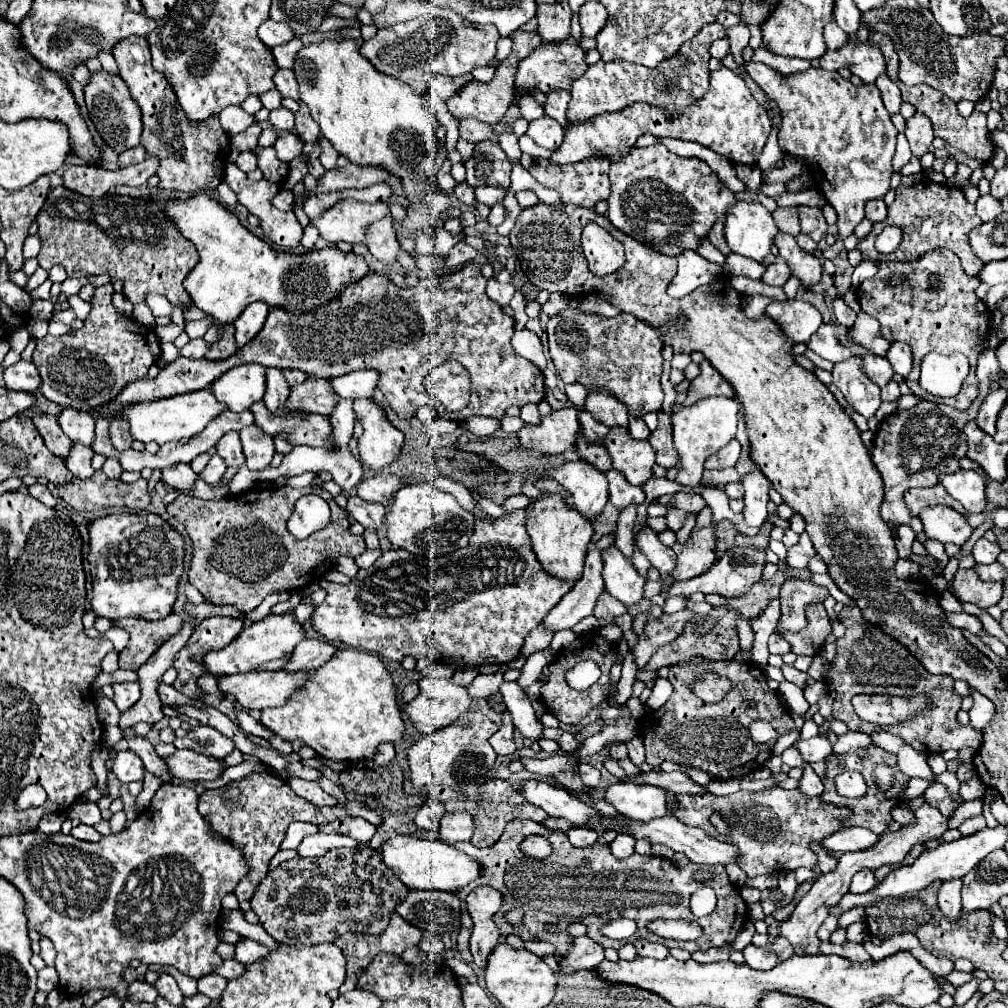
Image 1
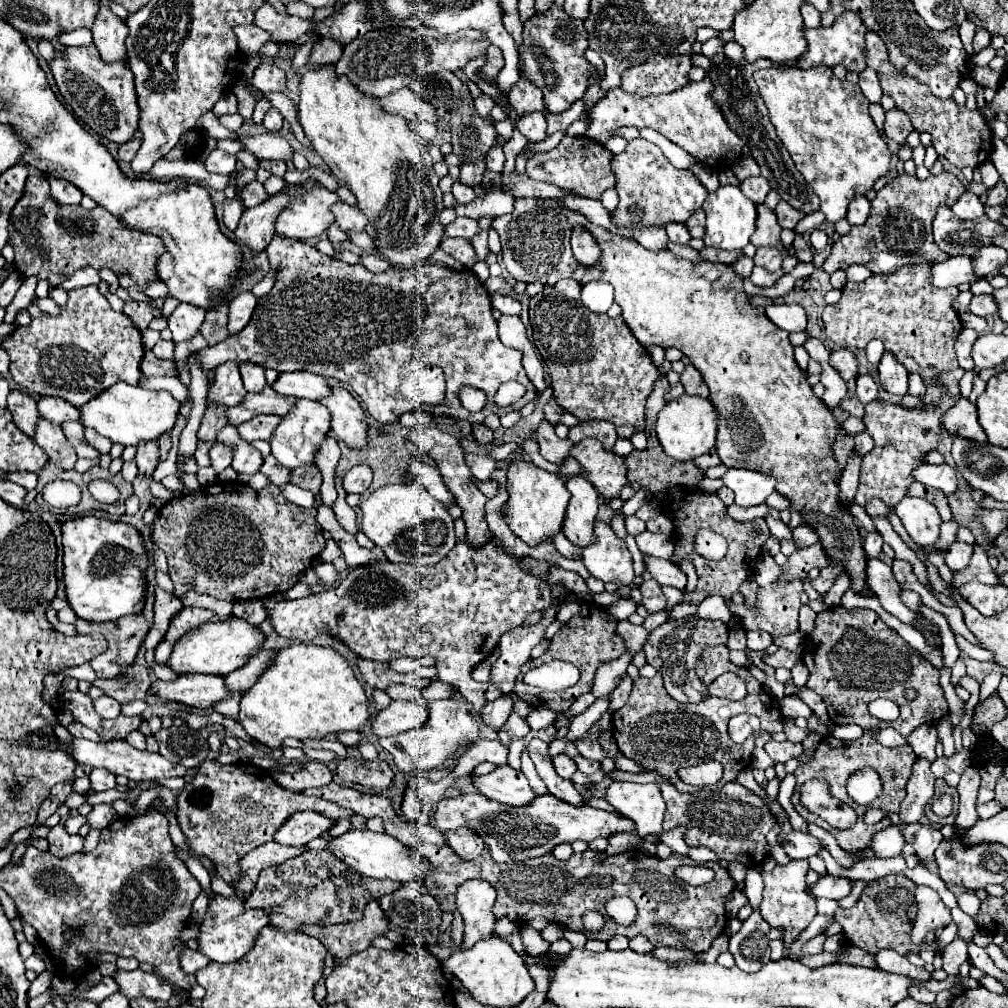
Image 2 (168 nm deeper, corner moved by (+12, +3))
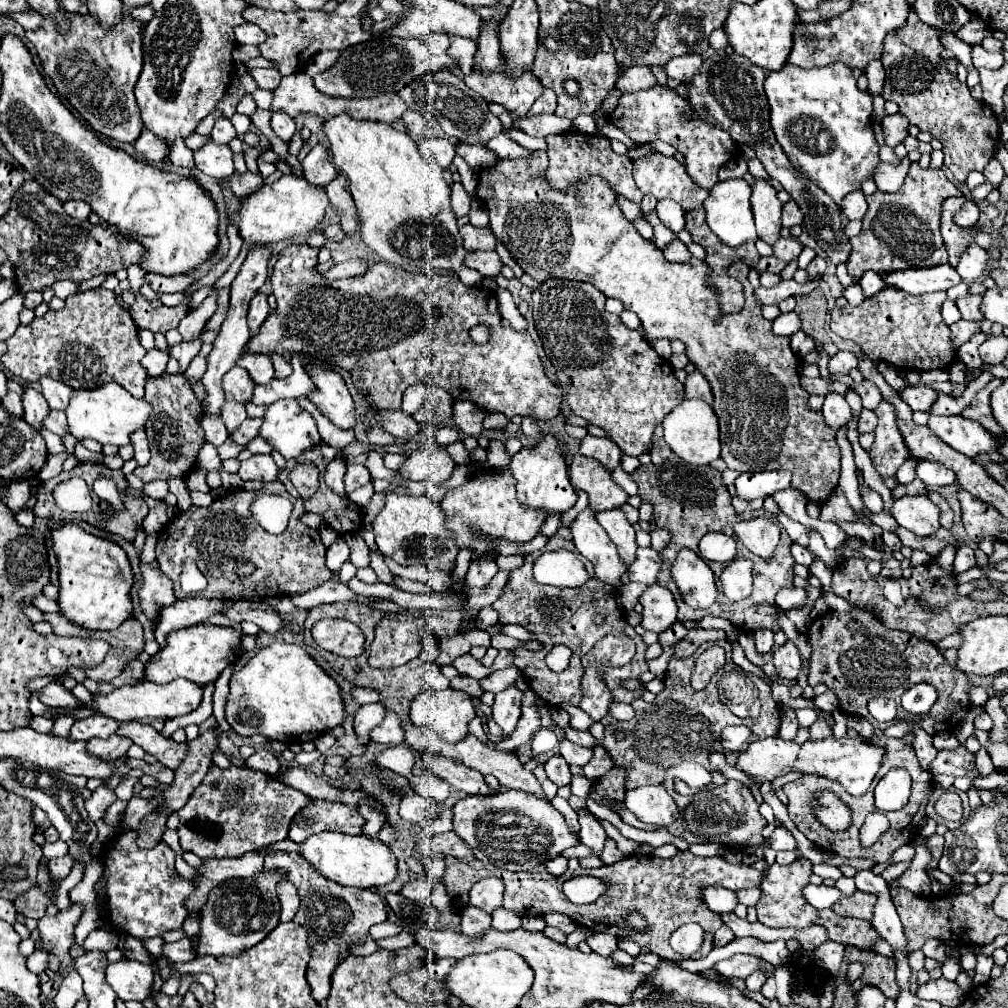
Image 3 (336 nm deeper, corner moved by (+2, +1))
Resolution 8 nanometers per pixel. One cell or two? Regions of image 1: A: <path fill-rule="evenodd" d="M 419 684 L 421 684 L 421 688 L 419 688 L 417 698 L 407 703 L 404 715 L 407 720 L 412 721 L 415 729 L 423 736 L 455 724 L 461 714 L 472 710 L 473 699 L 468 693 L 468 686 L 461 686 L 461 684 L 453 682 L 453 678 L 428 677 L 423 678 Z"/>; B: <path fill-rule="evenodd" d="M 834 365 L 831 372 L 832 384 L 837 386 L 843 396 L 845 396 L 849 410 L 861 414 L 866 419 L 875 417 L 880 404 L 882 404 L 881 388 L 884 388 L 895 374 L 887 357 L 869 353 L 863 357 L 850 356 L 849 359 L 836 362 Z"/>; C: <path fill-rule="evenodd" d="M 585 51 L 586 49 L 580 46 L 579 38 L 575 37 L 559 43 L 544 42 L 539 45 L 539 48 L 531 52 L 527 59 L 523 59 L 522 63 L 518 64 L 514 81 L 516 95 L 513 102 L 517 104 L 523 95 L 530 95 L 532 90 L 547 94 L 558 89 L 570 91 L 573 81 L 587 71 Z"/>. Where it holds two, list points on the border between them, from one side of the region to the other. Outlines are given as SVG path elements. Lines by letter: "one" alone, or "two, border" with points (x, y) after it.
A: one
B: two, border (862, 357), (863, 371), (880, 389)
C: one

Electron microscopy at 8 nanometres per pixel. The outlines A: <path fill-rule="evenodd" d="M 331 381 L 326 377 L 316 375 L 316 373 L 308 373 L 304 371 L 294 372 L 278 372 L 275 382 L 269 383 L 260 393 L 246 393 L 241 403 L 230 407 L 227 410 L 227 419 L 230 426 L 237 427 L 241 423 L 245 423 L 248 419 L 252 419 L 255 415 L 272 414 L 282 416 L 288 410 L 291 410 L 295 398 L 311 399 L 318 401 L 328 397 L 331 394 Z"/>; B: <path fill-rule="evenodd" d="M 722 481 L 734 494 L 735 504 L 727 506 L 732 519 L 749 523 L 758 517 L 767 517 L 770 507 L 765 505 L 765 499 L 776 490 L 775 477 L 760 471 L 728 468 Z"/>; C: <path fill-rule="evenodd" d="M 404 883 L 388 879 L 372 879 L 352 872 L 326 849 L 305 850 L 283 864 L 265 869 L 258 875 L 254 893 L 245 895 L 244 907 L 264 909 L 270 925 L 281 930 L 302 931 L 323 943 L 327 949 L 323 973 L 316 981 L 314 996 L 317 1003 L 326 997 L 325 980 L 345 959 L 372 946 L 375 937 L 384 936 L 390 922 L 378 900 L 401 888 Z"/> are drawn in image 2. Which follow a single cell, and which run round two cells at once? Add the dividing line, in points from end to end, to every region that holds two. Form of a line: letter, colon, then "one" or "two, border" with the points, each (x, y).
A: two, border (269, 385), (272, 390), (294, 398)
B: two, border (735, 503), (743, 507), (764, 503)
C: two, border (377, 900), (369, 900), (362, 915), (355, 920), (305, 923), (301, 930)

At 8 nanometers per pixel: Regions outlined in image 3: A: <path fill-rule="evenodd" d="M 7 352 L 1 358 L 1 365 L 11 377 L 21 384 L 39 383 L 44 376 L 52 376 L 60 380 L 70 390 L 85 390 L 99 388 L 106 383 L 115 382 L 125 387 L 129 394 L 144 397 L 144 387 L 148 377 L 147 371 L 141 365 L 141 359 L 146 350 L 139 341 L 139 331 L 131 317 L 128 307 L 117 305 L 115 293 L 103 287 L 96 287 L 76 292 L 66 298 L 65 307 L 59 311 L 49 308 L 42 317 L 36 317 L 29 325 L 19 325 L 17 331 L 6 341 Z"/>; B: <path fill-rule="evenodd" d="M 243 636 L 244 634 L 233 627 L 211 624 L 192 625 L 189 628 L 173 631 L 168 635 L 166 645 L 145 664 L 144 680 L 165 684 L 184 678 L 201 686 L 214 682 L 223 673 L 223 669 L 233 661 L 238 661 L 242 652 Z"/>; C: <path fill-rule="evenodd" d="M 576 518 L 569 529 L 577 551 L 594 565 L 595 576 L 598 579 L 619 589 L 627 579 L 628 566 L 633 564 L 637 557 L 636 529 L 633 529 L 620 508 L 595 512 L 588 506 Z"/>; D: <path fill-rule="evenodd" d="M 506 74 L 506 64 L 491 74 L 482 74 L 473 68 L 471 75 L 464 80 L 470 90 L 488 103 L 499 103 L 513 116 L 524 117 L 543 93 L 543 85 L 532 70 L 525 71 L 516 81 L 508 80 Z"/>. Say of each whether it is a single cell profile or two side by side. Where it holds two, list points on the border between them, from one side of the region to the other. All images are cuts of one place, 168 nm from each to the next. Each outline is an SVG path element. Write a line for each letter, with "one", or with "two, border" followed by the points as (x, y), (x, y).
A: one
B: one
C: two, border (597, 512), (595, 515), (596, 521), (615, 545), (619, 559), (626, 568)
D: one

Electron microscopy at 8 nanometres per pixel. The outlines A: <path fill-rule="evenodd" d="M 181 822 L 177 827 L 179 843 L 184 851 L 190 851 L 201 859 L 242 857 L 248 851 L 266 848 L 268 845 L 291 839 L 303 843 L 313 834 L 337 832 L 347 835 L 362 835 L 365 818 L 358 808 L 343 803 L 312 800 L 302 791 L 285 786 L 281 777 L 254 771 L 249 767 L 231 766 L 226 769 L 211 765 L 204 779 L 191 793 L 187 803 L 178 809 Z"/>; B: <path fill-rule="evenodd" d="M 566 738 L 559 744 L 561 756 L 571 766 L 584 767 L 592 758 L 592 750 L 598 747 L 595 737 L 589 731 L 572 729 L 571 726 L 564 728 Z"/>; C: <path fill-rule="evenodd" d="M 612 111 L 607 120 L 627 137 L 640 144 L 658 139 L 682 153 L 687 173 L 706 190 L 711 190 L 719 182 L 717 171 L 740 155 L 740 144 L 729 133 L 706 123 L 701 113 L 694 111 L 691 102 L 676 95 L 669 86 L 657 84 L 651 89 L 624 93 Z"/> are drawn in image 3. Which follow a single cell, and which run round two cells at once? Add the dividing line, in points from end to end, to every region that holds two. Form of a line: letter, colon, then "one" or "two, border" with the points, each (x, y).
A: two, border (312, 800), (292, 819), (288, 829), (288, 837)
B: two, border (565, 738), (578, 744), (591, 750)
C: one

